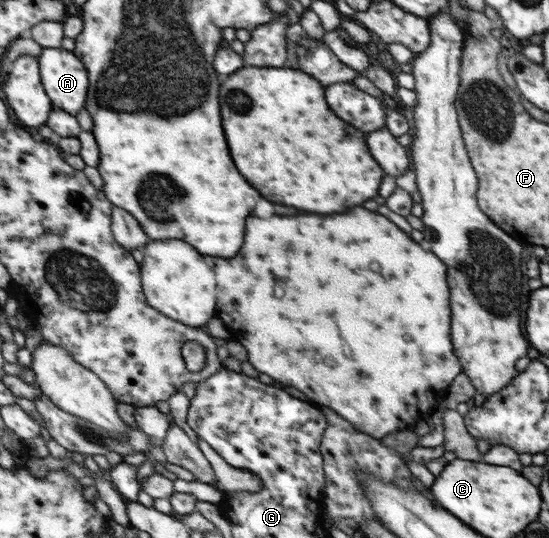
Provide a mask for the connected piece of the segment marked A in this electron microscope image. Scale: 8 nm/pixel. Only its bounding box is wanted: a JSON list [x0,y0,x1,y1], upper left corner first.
[38,48,88,116]

